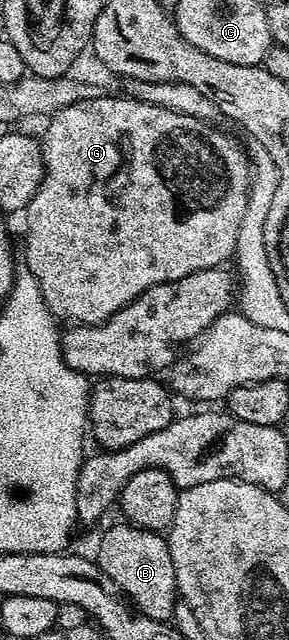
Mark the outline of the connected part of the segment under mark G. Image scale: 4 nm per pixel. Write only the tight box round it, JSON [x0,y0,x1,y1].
[23,96,252,326]

